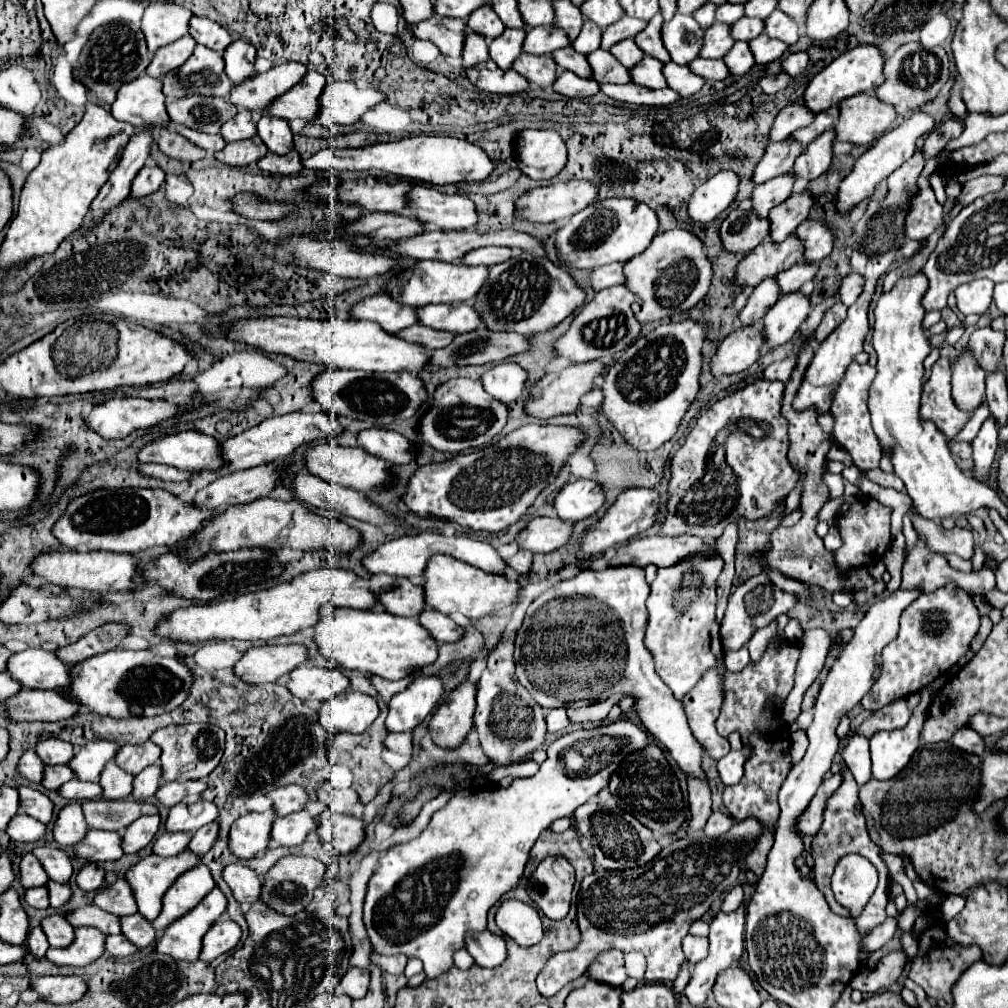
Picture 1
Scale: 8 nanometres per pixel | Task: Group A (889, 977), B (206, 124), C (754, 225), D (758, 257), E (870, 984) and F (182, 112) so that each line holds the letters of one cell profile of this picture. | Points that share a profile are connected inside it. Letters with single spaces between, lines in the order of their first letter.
A E
B F
C
D

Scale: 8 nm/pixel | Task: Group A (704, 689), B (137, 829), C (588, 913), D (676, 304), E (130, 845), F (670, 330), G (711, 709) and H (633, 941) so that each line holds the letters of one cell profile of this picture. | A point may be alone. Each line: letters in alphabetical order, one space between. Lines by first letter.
A G
B E
C H
D
F

